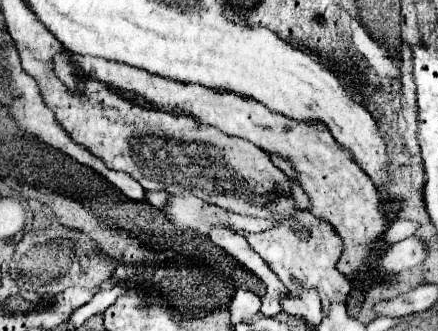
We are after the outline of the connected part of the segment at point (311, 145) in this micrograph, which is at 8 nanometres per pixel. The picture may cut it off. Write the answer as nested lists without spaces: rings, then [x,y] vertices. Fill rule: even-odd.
[[[74,54],[72,58],[80,62],[80,68],[88,74],[88,78],[96,78],[96,82],[108,86],[110,90],[130,92],[150,106],[166,106],[172,110],[180,110],[184,116],[192,118],[198,124],[214,126],[228,136],[244,138],[270,154],[286,158],[296,172],[296,184],[306,192],[310,200],[310,212],[320,220],[328,220],[344,242],[344,250],[336,268],[352,282],[368,280],[372,276],[368,260],[376,250],[382,248],[380,236],[386,230],[384,214],[380,212],[380,196],[368,174],[364,174],[364,170],[360,170],[360,166],[354,162],[348,150],[344,150],[332,138],[332,134],[328,134],[328,128],[324,124],[308,124],[284,118],[282,114],[270,112],[264,104],[256,100],[242,98],[230,92],[224,94],[204,86],[180,84],[152,74],[132,74],[132,66],[108,62],[104,58]]]

